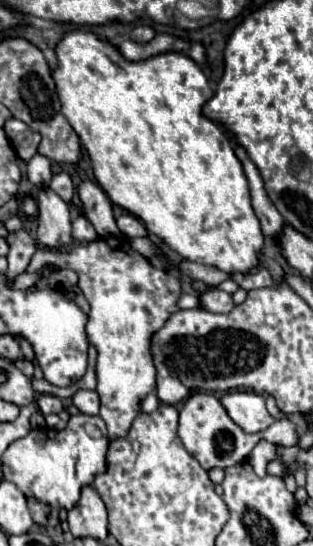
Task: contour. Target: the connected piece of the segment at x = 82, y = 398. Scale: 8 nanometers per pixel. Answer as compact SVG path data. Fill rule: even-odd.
M81 389L73 395L73 405L85 415L97 415L99 413L99 395L95 391Z

